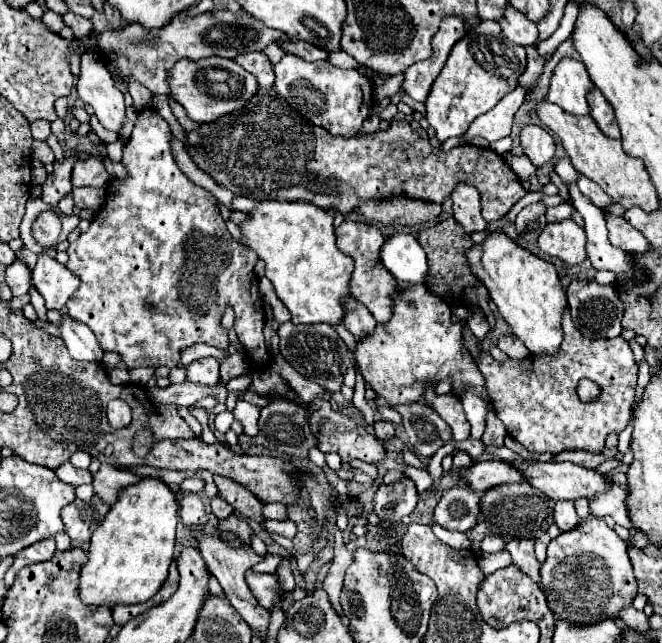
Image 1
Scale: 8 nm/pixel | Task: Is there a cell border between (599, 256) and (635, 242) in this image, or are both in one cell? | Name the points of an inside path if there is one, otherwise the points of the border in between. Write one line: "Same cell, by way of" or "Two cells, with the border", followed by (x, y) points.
Two cells, with the border (601, 209), (602, 214), (605, 218), (605, 223), (607, 224), (610, 242), (614, 246), (616, 246), (616, 248), (624, 250), (624, 252), (630, 254)

